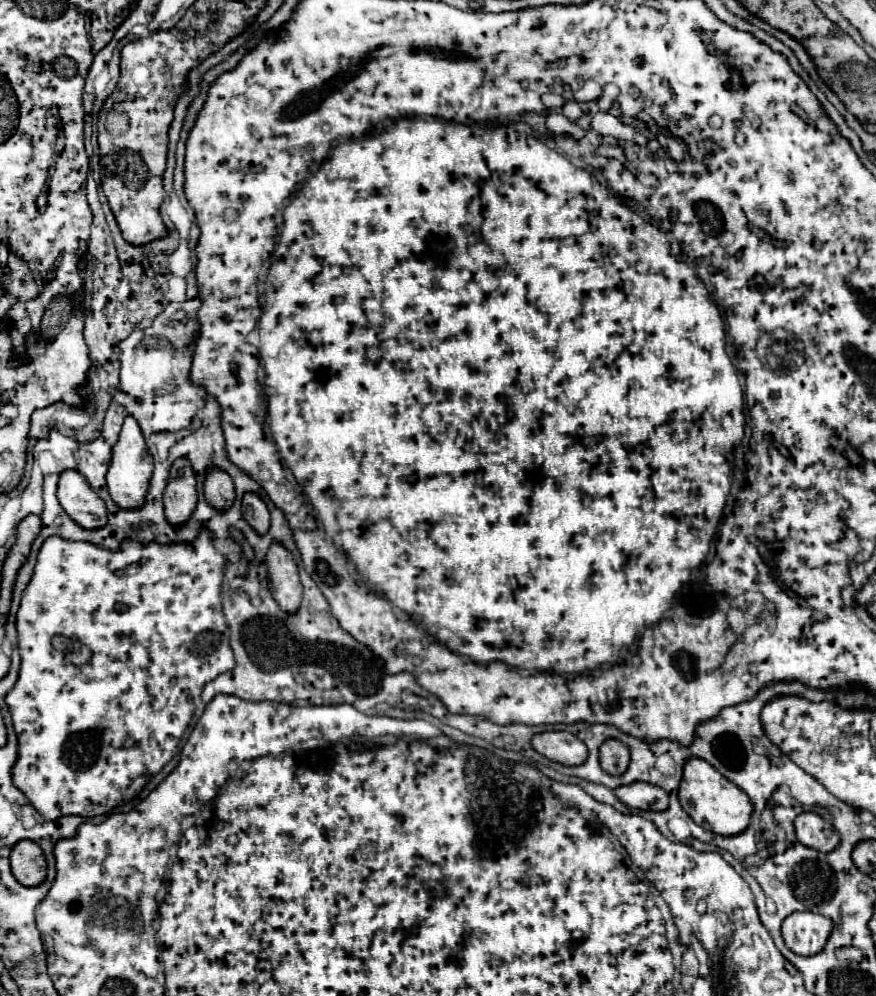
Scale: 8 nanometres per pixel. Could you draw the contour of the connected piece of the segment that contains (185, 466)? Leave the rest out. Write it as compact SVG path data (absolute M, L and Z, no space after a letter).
M179 458L171 466L169 484L163 494L165 518L173 526L183 526L195 512L197 506L197 490L195 490L195 474L187 458Z

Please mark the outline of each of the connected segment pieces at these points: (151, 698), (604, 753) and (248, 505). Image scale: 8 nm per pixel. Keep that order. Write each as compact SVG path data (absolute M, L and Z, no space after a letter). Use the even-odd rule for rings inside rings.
M201 530L197 542L193 546L181 546L181 544L169 544L161 546L157 542L151 544L137 544L133 540L125 540L117 552L107 552L103 548L97 548L93 544L85 542L69 542L61 540L59 536L51 536L43 542L35 574L23 592L21 608L17 612L17 632L19 632L19 654L21 654L21 670L19 680L15 688L7 694L5 702L9 706L11 716L15 718L15 732L19 738L19 758L13 768L13 782L15 786L29 798L29 802L35 806L35 810L45 820L57 820L61 816L83 816L93 818L107 814L111 808L115 808L119 802L123 802L123 794L129 788L131 780L143 774L157 774L177 752L179 738L183 736L187 724L193 718L195 706L201 702L201 690L207 682L215 680L219 674L231 672L235 666L233 650L229 646L229 630L223 618L221 610L221 580L223 580L223 566L225 556L215 552L211 544L211 532ZM95 622L95 634L89 634L89 650L91 660L87 664L73 664L67 660L65 652L59 652L53 648L53 636L65 636L65 638L77 638L83 642L85 632Z
M607 740L599 748L601 768L611 776L623 776L629 768L629 750L619 740Z
M249 494L243 498L243 516L257 534L269 532L269 510L257 494Z

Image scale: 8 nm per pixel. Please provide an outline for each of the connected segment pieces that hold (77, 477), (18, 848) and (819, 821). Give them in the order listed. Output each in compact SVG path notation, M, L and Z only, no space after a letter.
M67 470L59 478L57 498L67 516L85 530L99 530L107 524L107 512L103 500L85 484L79 472Z
M33 840L17 842L11 852L11 868L13 876L23 886L39 886L47 876L47 862L41 846Z
M815 812L799 814L795 818L795 832L797 840L803 846L819 852L833 852L841 842L839 832L833 828L833 824Z

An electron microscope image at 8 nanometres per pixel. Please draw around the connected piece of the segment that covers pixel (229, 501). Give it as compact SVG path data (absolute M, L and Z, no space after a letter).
M213 468L207 472L205 500L219 512L225 512L233 506L235 490L227 472L213 472Z

